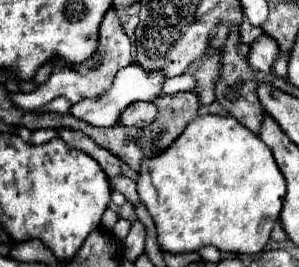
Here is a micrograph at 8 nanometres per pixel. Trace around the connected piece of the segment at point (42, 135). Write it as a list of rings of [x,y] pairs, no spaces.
[[[38,129],[38,131],[34,131],[30,143],[38,145],[38,143],[46,143],[48,139],[54,139],[54,137],[58,137],[58,131],[56,129]]]

